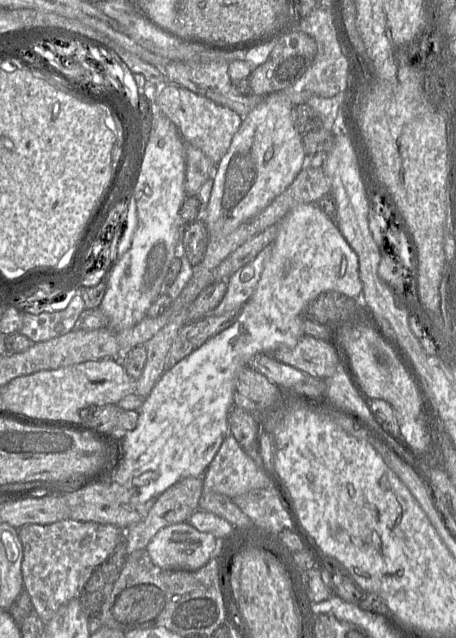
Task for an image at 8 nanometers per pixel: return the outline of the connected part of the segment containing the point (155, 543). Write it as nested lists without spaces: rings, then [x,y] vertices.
[[[178,523],[161,529],[147,545],[152,562],[166,571],[196,571],[212,558],[217,539],[210,533],[200,532],[189,523]]]

